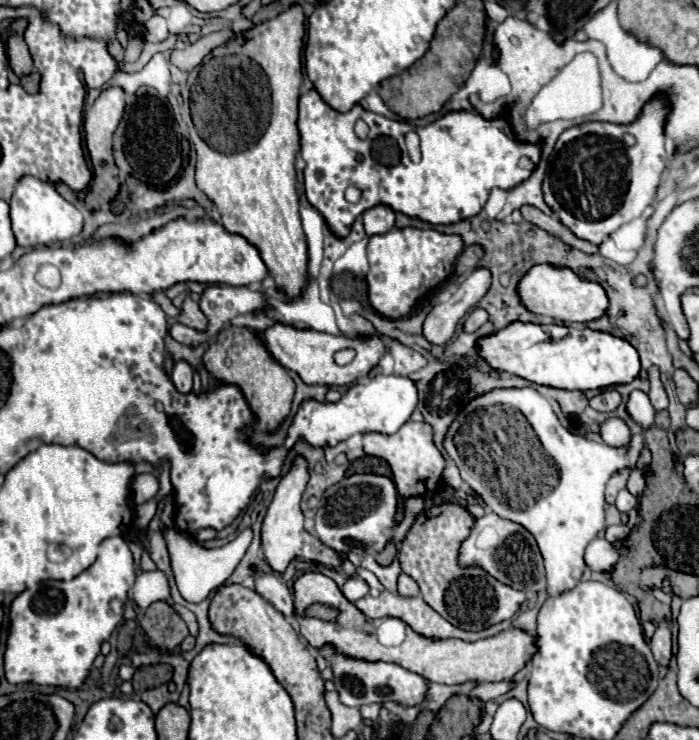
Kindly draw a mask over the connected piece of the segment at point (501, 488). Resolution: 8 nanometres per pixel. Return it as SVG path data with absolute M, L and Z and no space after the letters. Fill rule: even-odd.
M522 387L522 389L492 389L490 393L472 399L472 403L468 403L456 415L452 425L448 427L442 445L448 453L448 457L458 465L462 479L484 499L484 503L498 517L520 523L534 535L534 539L540 547L540 553L544 557L548 591L550 591L550 595L556 595L566 589L574 589L578 585L578 581L586 569L584 549L586 549L588 541L592 541L600 531L604 531L604 507L606 507L604 487L606 487L606 481L616 469L622 469L624 465L632 465L632 461L638 459L644 439L642 439L642 435L632 437L632 449L612 449L604 443L588 441L586 437L574 435L568 429L564 429L552 409L552 405L536 389ZM488 403L498 405L498 415L500 415L498 419L502 419L504 407L516 407L526 417L530 427L534 429L534 433L540 441L540 447L526 449L526 443L516 441L516 449L514 449L514 445L510 441L506 441L508 445L498 443L494 439L490 441L488 429L482 427L482 423L486 421L486 405Z

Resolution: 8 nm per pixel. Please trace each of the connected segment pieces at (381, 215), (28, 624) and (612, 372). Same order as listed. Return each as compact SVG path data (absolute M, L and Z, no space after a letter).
M376 205L362 215L366 235L380 235L394 227L394 209L388 205Z
M108 537L100 545L96 561L78 577L70 581L44 581L20 593L12 603L12 629L4 653L8 683L80 687L100 653L100 645L122 621L124 603L134 579L136 569L128 543L122 537Z
M514 321L498 333L480 337L476 353L492 369L524 377L538 385L556 389L600 389L608 385L630 383L640 373L638 351L626 341L610 333L592 331L572 325L536 325Z

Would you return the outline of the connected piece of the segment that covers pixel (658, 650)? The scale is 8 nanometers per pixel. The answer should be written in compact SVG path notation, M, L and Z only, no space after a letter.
M662 619L650 639L650 649L654 653L654 659L668 667L668 661L672 657L672 647L670 647L670 621L668 619Z

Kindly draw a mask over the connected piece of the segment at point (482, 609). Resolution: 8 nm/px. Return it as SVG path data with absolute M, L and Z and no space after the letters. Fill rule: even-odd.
M442 503L424 511L416 517L410 527L406 539L400 545L400 567L406 575L410 575L418 587L422 599L440 613L452 625L466 631L482 631L494 623L510 619L522 605L524 593L502 585L494 577L488 577L484 569L460 569L456 561L456 553L460 541L468 537L468 529L472 527L474 517L456 503Z

